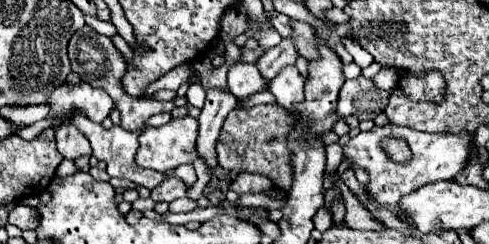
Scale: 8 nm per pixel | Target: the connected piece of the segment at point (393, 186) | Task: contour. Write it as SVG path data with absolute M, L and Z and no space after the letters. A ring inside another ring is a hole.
M374 126L370 132L360 132L356 138L350 138L348 144L344 144L344 160L348 160L350 168L358 166L368 174L368 182L364 184L364 190L370 200L374 200L380 208L390 210L398 216L400 212L400 200L402 196L418 190L424 184L438 182L438 180L454 180L466 166L470 164L470 150L472 150L472 134L470 132L458 132L458 134L428 134L418 132L406 126ZM384 136L398 136L404 138L410 144L412 160L402 166L394 164L384 150L380 148L380 140Z

